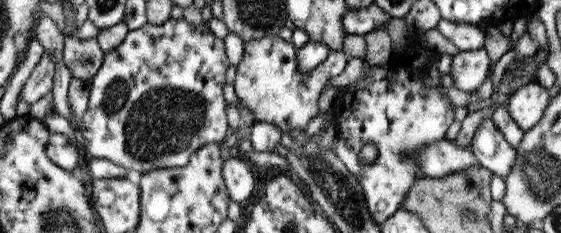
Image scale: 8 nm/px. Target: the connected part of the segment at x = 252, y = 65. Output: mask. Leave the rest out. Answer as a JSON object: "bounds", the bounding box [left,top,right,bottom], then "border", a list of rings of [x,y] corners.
{"bounds":[233,35,347,130],"border":[[[266,35],[244,42],[242,60],[236,65],[233,91],[236,101],[250,111],[252,124],[269,123],[280,129],[305,130],[305,127],[319,114],[317,100],[323,88],[329,87],[329,80],[341,73],[347,56],[342,50],[328,50],[327,57],[309,73],[296,69],[296,49],[277,35]]]}

